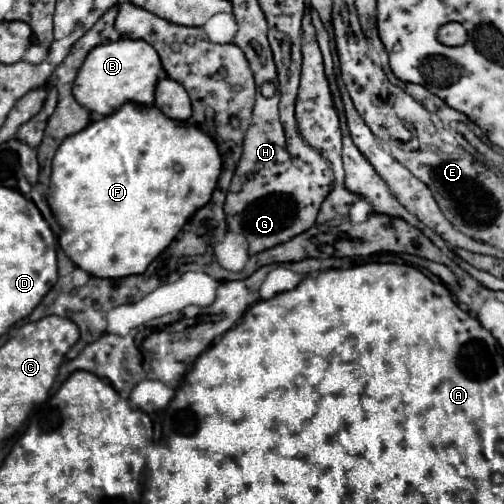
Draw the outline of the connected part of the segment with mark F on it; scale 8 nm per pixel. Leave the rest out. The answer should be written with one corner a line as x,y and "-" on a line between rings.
128,102
126,106
116,110
114,114
110,114
110,116
98,120
98,122
90,122
78,134
72,134
70,138
66,138
62,142
62,146
58,146
56,156
52,160
48,202
54,216
56,216
56,220
58,220
58,224
60,224
60,228
62,228
60,246
62,246
64,254
78,268
82,268
82,270
86,270
86,272
90,272
92,276
98,276
98,278
124,278
124,276
132,276
132,274
142,274
148,268
148,264
176,238
176,234
182,230
186,220
198,208
202,208
204,204
210,202
210,196
216,188
220,170
222,170
222,160
220,160
220,154
218,154
218,148
216,148
214,140
190,122
176,122
172,118
166,118
156,106
142,106
142,104

